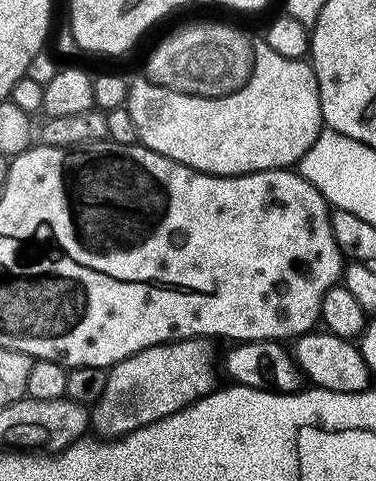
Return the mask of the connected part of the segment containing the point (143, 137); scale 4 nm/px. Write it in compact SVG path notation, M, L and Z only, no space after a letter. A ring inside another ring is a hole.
M266 47L259 53L255 81L231 101L187 101L187 97L148 88L142 76L132 76L125 108L137 123L139 141L148 149L217 177L298 166L324 128L314 69L306 60L285 59ZM147 100L155 104L152 109Z

